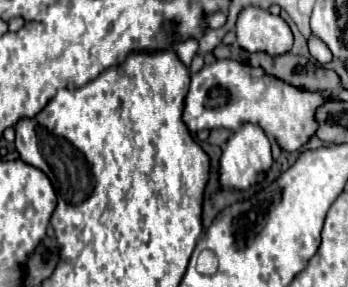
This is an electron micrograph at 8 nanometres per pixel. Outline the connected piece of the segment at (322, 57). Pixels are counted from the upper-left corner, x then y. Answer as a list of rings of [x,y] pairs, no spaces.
[[[312,37],[308,41],[308,47],[310,47],[310,55],[320,63],[320,65],[328,65],[332,61],[332,53],[328,51],[328,47],[324,47],[324,43],[320,43],[320,39]]]

